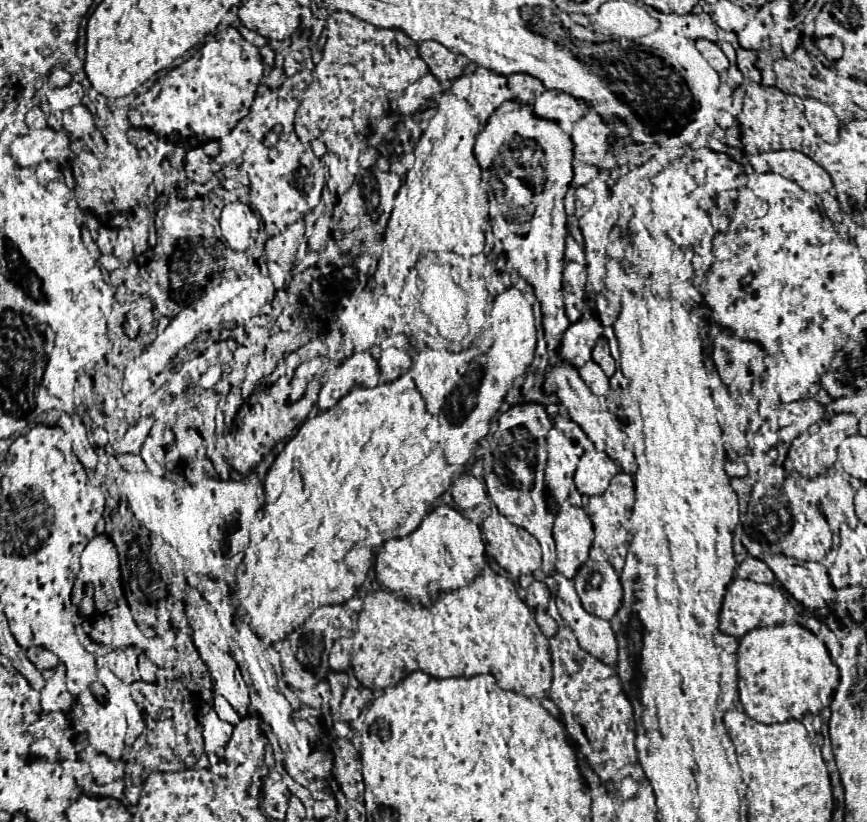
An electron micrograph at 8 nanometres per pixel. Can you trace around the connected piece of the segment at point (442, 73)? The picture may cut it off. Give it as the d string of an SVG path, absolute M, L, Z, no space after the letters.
M422 41L418 45L418 55L428 65L428 69L440 79L452 79L460 75L462 67L458 63L458 57L442 45L438 45L436 41Z

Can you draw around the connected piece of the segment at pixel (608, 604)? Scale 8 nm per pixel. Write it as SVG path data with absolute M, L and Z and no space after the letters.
M584 561L574 577L572 583L580 595L582 607L600 617L600 619L614 619L618 605L620 605L620 581L616 571L606 561Z

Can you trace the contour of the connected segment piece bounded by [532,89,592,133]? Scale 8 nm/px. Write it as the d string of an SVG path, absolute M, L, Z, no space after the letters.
M548 89L532 103L532 109L538 117L552 119L566 133L572 133L572 125L576 125L576 121L580 121L580 117L584 117L588 111L592 111L592 105L588 105L586 101L568 97L560 91Z

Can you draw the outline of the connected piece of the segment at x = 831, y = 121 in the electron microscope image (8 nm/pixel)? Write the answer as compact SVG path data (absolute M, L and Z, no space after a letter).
M804 99L804 119L820 137L834 137L840 131L834 111L816 99Z

